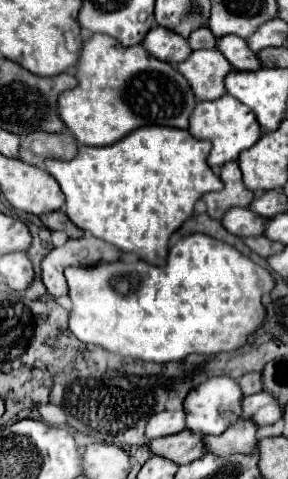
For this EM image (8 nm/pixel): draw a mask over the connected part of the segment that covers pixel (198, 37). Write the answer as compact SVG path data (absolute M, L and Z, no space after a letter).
M198 28L198 30L194 30L192 34L190 34L190 38L188 38L188 44L190 44L190 48L192 50L202 50L202 48L214 48L214 44L216 44L216 38L212 36L212 32L208 30L208 28Z

